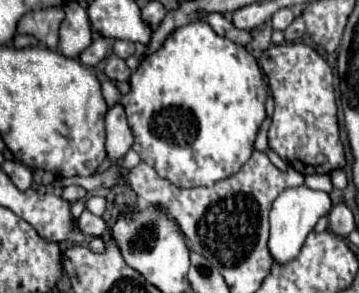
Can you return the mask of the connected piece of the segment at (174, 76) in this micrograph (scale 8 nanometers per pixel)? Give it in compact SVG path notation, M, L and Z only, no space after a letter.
M196 20L196 22L190 22L182 28L178 28L164 42L164 46L160 50L146 56L146 60L136 68L136 72L130 78L130 92L126 96L122 96L122 106L126 110L128 124L130 124L130 130L134 134L134 146L132 148L142 156L142 160L146 164L150 164L162 178L170 180L172 184L176 184L180 188L194 188L194 186L214 186L218 180L224 180L224 178L236 174L248 162L250 154L254 152L254 140L256 140L256 134L260 130L260 124L266 118L266 112L264 112L266 96L268 96L268 92L266 92L262 72L260 72L260 66L258 66L256 58L244 46L238 46L238 44L230 42L228 38L222 38L222 36L214 34L214 30L210 30L210 26L206 26L206 22Z

